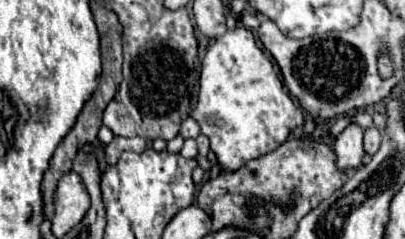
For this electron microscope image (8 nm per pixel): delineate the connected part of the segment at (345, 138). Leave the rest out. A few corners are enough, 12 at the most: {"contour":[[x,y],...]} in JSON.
{"contour":[[349,125],[333,151],[337,167],[351,171],[365,155],[363,129]]}

